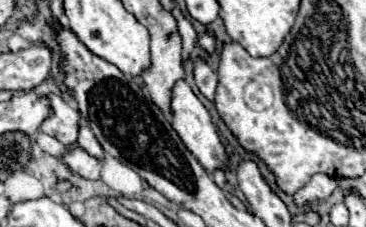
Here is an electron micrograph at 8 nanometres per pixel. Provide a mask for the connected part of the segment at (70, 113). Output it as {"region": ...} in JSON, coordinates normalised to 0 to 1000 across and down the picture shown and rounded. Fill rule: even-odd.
{"region":[[[123,410],[123,436],[134,436],[139,507],[134,524],[123,524],[123,542],[112,542],[107,568],[128,595],[145,595],[178,639],[199,639],[210,621],[210,577],[216,577],[216,533],[221,533],[216,489],[183,463],[161,419]]]}

